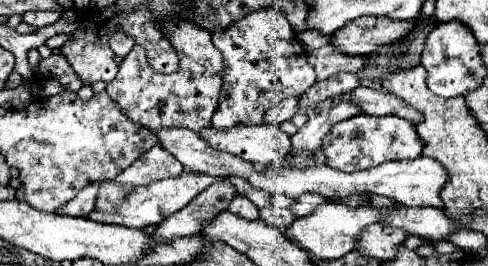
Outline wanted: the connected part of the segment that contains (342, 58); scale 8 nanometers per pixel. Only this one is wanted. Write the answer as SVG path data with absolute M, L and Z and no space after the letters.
M325 45L317 51L307 53L307 63L315 69L317 73L317 81L329 79L331 75L337 73L355 73L363 67L365 59L349 59L349 55L337 55L337 51L333 51L333 47Z

